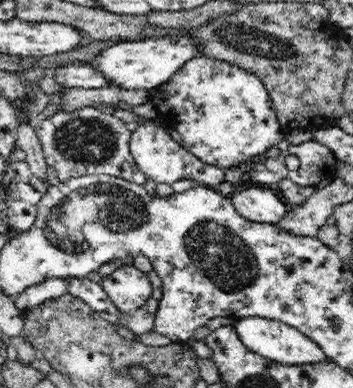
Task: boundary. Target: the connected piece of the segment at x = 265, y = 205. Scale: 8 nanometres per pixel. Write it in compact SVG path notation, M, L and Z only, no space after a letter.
M260 185L234 193L231 203L237 213L257 223L278 223L288 213L281 193Z

